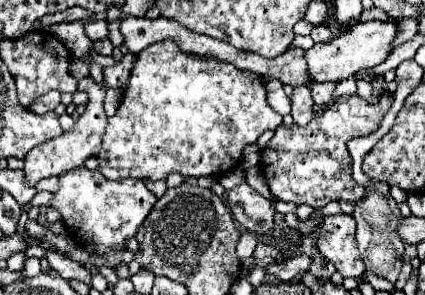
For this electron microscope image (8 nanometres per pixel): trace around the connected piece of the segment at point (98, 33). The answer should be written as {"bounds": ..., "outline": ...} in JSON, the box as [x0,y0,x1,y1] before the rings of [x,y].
{"bounds":[86,20,108,40],"outline":[[[98,20],[98,22],[86,24],[86,34],[92,40],[106,40],[108,38],[108,22],[106,20]]]}

